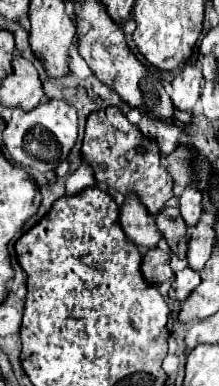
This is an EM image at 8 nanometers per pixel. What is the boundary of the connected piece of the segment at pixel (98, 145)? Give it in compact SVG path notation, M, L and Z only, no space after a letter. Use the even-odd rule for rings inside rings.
M103 108L88 116L81 158L93 168L97 182L107 184L109 188L121 192L125 198L135 194L147 208L147 212L155 216L173 196L173 180L165 172L165 168L161 168L157 146L153 144L153 152L147 152L147 144L149 140L141 134L137 126L129 124L119 108Z

